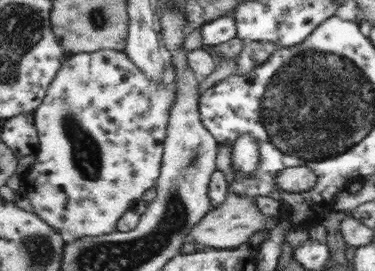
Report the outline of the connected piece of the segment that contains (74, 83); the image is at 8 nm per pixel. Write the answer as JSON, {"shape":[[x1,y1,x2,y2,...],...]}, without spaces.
{"shape":[[99,50,93,53,70,54,65,64,59,69,58,76,50,84,42,105,34,111,34,121,40,136,40,150,37,162,29,170,28,178,34,189,26,189,23,196,28,198,32,211,37,213,45,222,54,226,57,231,67,230,74,239,87,236,103,236,118,230,118,222,122,216,132,208,135,200,143,198,149,188,158,185,158,178,162,176,162,160,166,148,167,131,170,124,170,112,174,100,178,97,178,84,176,81,168,85,154,82,127,56,127,53,118,50]]}

